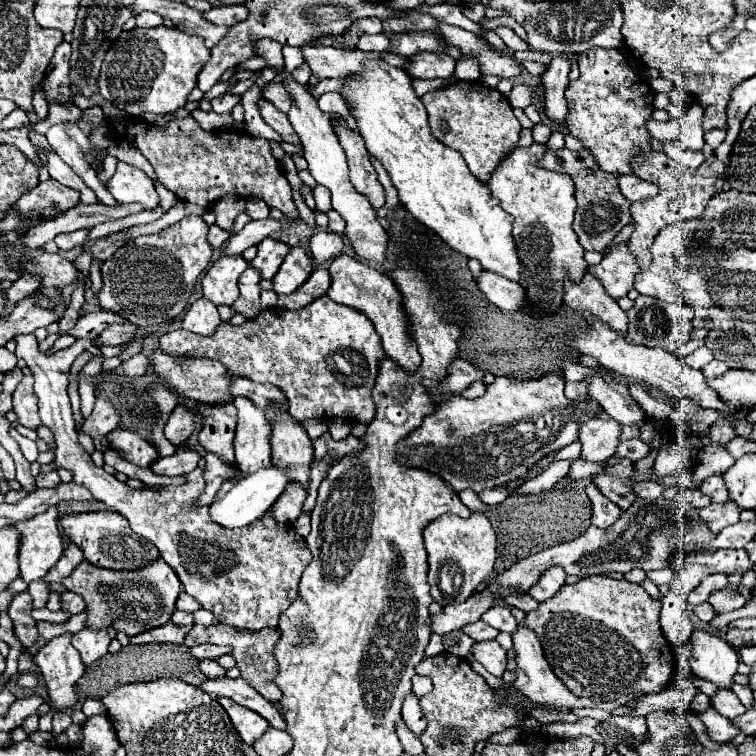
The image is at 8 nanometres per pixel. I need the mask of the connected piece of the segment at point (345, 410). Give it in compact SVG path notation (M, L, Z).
M327 296L301 310L261 310L241 326L221 324L209 338L177 328L163 334L159 342L169 354L213 358L227 366L231 374L275 384L287 396L291 416L299 422L307 418L351 416L357 422L369 424L375 416L371 388L377 376L377 362L385 356L381 338L363 312L337 304Z

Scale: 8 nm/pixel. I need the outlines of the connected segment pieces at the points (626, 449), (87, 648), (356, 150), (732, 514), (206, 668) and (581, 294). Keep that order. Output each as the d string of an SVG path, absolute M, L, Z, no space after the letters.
M640 438L630 439L621 442L617 447L615 455L620 458L628 458L633 462L637 462L649 454L651 448L645 444Z
M85 626L81 632L77 632L71 640L71 644L79 650L85 666L99 660L103 654L107 654L109 642L111 642L109 628L107 630L91 630L89 626Z
M337 126L335 134L347 154L347 162L349 162L349 170L351 170L351 184L355 186L355 190L359 194L367 196L367 200L371 202L371 206L375 210L379 210L385 204L385 190L383 190L381 182L377 180L375 168L369 162L363 138L359 134L355 134L353 130L347 130L341 126Z
M731 498L723 504L709 504L705 508L699 510L699 516L709 524L711 532L721 532L725 526L729 524L737 524L739 522L739 512L741 508L735 506L735 502L731 502Z
M203 659L200 661L202 673L209 678L220 678L226 676L226 671L215 660Z
M585 270L581 282L571 282L571 278L567 278L563 302L571 310L583 312L587 320L595 316L607 322L611 328L619 330L621 334L627 332L627 314L619 308L617 300L603 290L599 278L595 278L595 274L591 274L589 270Z

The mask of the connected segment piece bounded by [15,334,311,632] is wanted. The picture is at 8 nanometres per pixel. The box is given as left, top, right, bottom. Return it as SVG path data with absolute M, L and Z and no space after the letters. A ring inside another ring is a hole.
M21 334L15 338L17 358L23 358L35 378L35 394L39 398L41 424L53 432L55 438L55 460L41 466L43 472L67 468L73 472L73 482L87 488L95 500L109 506L109 510L123 514L133 532L153 542L161 558L175 570L183 590L191 594L201 608L211 610L221 624L235 626L239 630L263 630L279 624L281 612L285 612L293 600L301 566L311 560L311 552L293 526L275 522L271 514L243 526L239 530L227 530L215 526L209 516L209 506L197 506L199 494L203 494L205 478L203 470L195 468L185 474L183 484L153 486L131 490L125 482L97 468L91 456L77 442L75 420L71 402L67 396L69 368L83 350L93 350L91 340L75 340L73 346L57 350L55 354L41 354L37 350L35 334Z

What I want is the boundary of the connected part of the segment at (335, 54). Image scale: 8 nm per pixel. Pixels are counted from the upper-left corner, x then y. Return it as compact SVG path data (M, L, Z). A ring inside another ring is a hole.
M303 46L305 62L309 64L315 76L323 78L345 78L351 74L359 74L363 70L363 58L367 56L363 50L339 50L333 46Z

